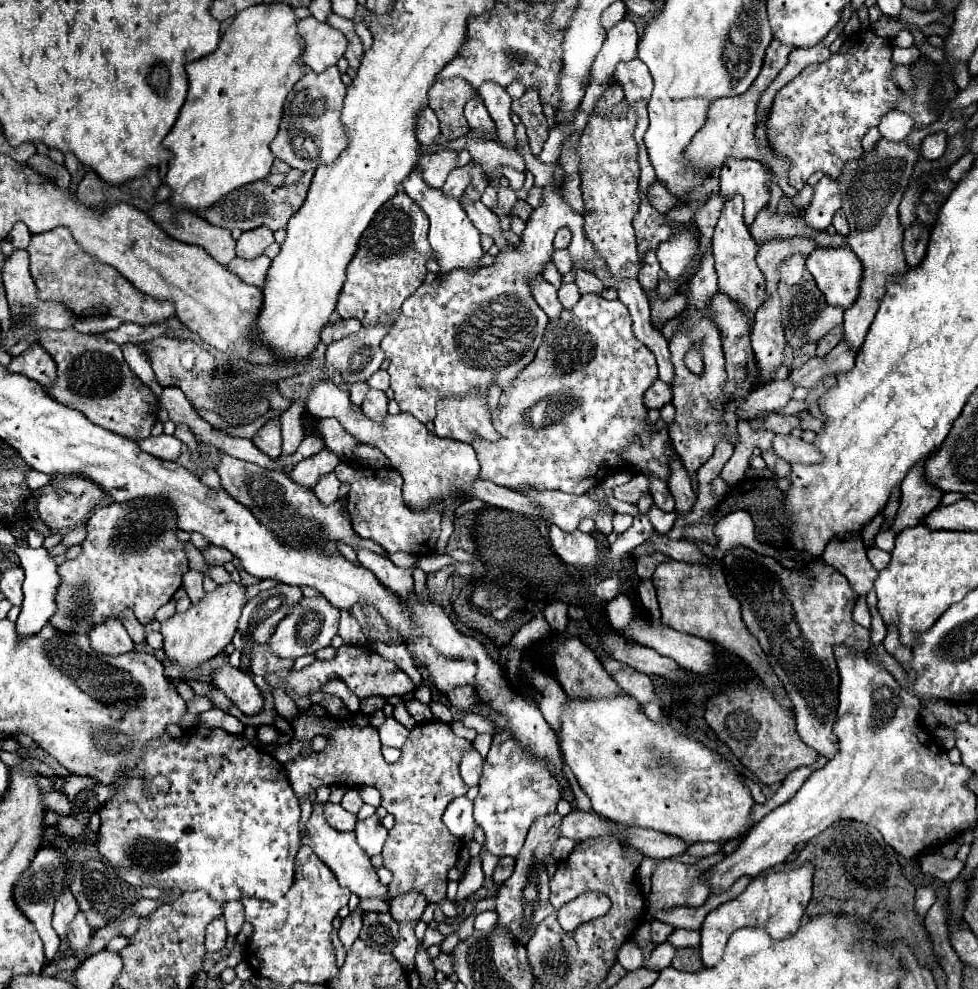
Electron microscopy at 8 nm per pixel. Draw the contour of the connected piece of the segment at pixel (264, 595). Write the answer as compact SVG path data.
M277 584L271 590L263 590L251 598L249 604L245 604L237 628L247 632L251 640L265 644L275 632L277 624L289 614L289 608L301 602L301 598L303 596L299 586Z

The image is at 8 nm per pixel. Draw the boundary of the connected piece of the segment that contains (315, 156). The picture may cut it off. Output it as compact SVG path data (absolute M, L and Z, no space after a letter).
M303 66L301 80L287 94L283 106L283 118L279 134L271 142L273 154L297 170L315 170L321 164L333 162L347 146L345 130L341 126L341 108L347 86L341 82L337 66L315 74L309 66Z

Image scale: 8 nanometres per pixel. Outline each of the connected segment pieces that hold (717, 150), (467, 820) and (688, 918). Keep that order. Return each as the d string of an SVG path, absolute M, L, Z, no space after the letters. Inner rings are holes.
M773 40L767 48L767 56L765 56L765 64L763 64L763 70L761 74L755 78L755 82L751 84L751 88L741 94L741 96L733 96L733 98L717 98L711 106L709 106L709 112L707 112L707 122L705 126L693 136L691 144L685 148L683 156L693 164L695 172L705 172L705 170L713 170L713 168L721 168L723 162L733 156L737 160L743 160L743 158L753 158L753 160L765 160L771 164L771 168L774 174L778 176L778 184L782 189L784 195L787 197L794 197L798 194L798 190L789 184L787 170L789 167L789 161L781 156L777 156L774 152L771 152L769 146L763 148L763 152L757 148L757 142L755 142L755 110L757 110L757 100L761 96L761 92L771 84L771 80L781 72L781 68L787 64L787 56L789 56L789 50L793 50L793 46L787 46L787 44L781 44L779 40Z
M467 796L453 800L443 814L443 824L463 842L471 842L477 828L477 822L473 820L473 802Z
M709 896L707 902L701 908L691 908L691 906L679 906L672 910L656 912L653 919L667 922L673 928L685 928L685 930L699 930L705 916L719 906L717 896Z

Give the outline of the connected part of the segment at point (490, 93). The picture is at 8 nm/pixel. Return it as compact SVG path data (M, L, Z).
M489 80L485 84L481 84L481 88L477 92L483 98L491 118L495 120L496 133L499 134L500 144L507 149L514 149L516 138L513 136L513 130L515 130L515 126L509 118L511 96L507 94L505 88L501 88L499 84L493 84Z

